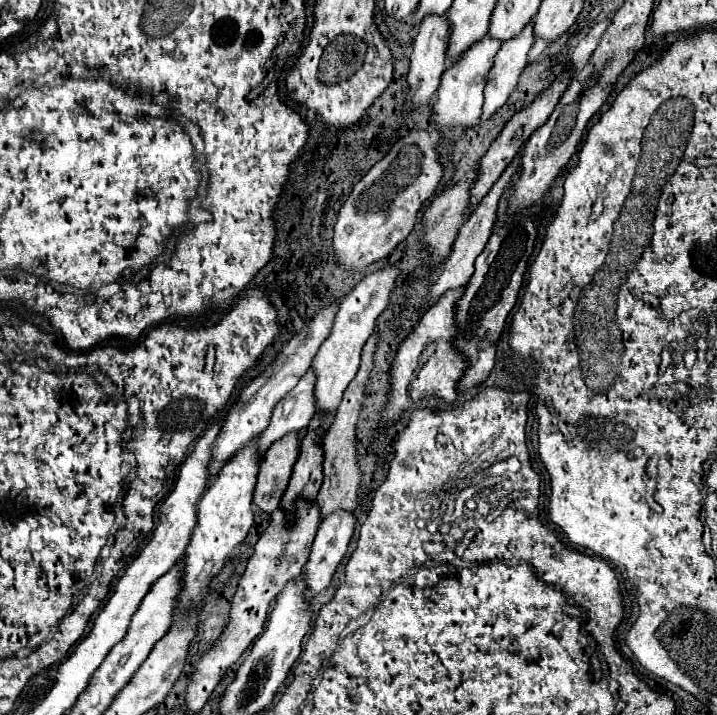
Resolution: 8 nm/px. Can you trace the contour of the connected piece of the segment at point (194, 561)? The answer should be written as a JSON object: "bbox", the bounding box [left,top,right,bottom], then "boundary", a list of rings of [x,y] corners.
{"bbox":[179,434,261,608],"boundary":[[[259,434],[243,446],[223,466],[223,470],[213,478],[207,494],[199,502],[199,524],[193,530],[191,542],[185,550],[187,560],[185,560],[185,588],[179,600],[179,608],[185,608],[191,602],[199,602],[201,594],[209,586],[211,578],[223,568],[223,564],[233,556],[237,546],[245,540],[251,524],[253,524],[253,494],[257,486],[257,476],[259,476],[259,466],[261,466],[261,452],[259,452]]]}

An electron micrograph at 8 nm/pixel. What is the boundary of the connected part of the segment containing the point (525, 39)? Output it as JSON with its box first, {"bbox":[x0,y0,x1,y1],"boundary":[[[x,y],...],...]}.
{"bbox":[481,22,535,118],"boundary":[[[529,22],[517,36],[511,40],[505,40],[501,50],[495,56],[493,68],[487,76],[487,86],[485,86],[485,104],[483,104],[483,114],[481,118],[489,118],[495,110],[499,110],[513,88],[517,86],[517,80],[527,66],[527,52],[531,50],[535,42],[535,28],[533,22]]]}

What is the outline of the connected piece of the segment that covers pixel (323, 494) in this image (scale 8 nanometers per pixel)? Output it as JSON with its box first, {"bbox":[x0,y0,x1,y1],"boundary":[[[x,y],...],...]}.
{"bbox":[317,332,379,518],"boundary":[[[373,332],[371,338],[367,340],[367,344],[363,346],[363,354],[361,354],[361,366],[359,366],[359,372],[357,376],[351,380],[351,384],[347,386],[347,390],[343,392],[343,400],[337,408],[337,414],[335,414],[335,420],[333,424],[329,426],[327,434],[325,434],[325,440],[323,440],[323,448],[325,448],[325,464],[323,464],[323,486],[317,494],[317,500],[321,502],[323,506],[323,518],[339,508],[345,508],[345,510],[353,510],[357,506],[357,490],[359,490],[359,484],[361,484],[361,468],[357,464],[357,418],[359,418],[359,412],[363,408],[363,400],[365,400],[365,388],[369,384],[369,376],[375,368],[375,350],[377,350],[377,344],[379,344],[379,334]]]}

